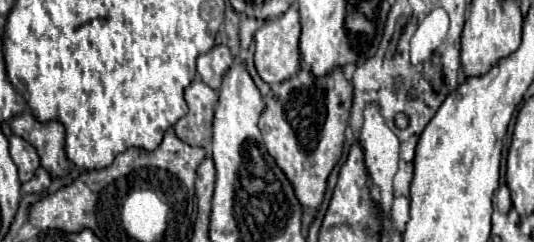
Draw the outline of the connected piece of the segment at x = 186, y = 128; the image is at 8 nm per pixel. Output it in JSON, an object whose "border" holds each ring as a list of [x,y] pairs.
{"border":[[[193,80],[185,90],[185,100],[189,104],[189,112],[175,124],[175,134],[191,146],[209,150],[209,138],[213,138],[213,106],[217,102],[215,90],[201,80]]]}

